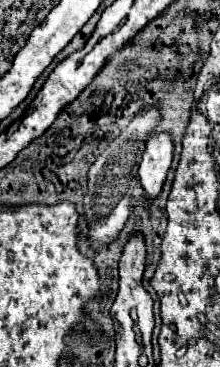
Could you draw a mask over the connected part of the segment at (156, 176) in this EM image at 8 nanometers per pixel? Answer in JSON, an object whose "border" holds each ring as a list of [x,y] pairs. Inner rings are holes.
{"border":[[[159,133],[153,139],[149,139],[149,147],[145,149],[145,155],[139,165],[139,181],[143,187],[143,199],[151,203],[157,199],[157,195],[163,189],[163,183],[167,179],[167,171],[171,167],[173,157],[173,141],[169,133]]]}

